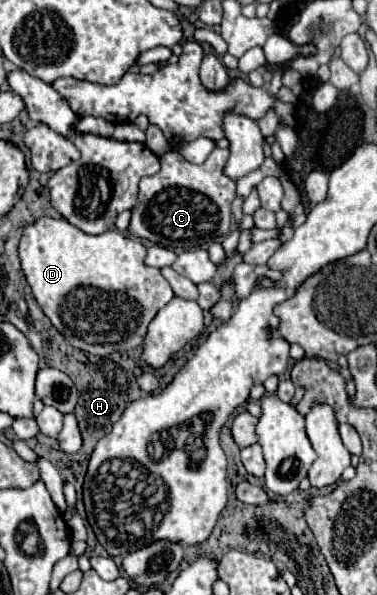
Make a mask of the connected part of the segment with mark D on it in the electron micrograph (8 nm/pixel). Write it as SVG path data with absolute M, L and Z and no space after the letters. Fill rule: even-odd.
M41 217L33 225L25 227L19 243L19 257L27 283L31 285L39 307L55 325L55 329L61 331L73 347L93 355L103 357L115 351L139 347L151 319L175 297L161 271L157 267L145 265L147 247L139 239L121 235L117 229L109 229L101 235L87 235L65 219Z

